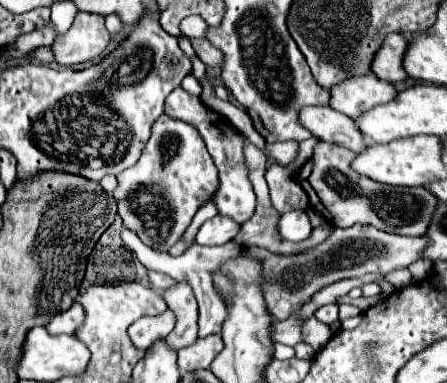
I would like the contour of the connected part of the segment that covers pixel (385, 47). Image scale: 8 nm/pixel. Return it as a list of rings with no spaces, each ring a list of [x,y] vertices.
[[[386,34],[382,46],[374,54],[372,60],[372,72],[388,82],[400,82],[406,80],[408,74],[402,68],[402,56],[406,50],[406,40],[402,34]]]

